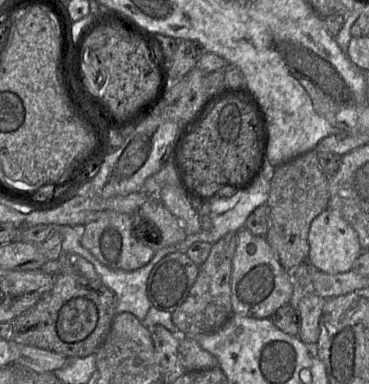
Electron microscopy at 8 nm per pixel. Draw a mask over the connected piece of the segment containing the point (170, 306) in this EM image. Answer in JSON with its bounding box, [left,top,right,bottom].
[147,252,199,313]

